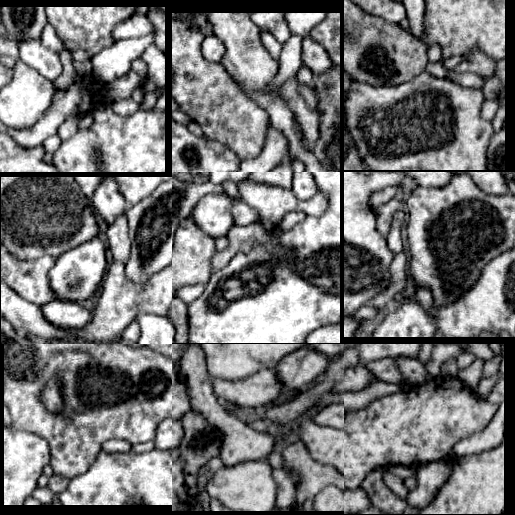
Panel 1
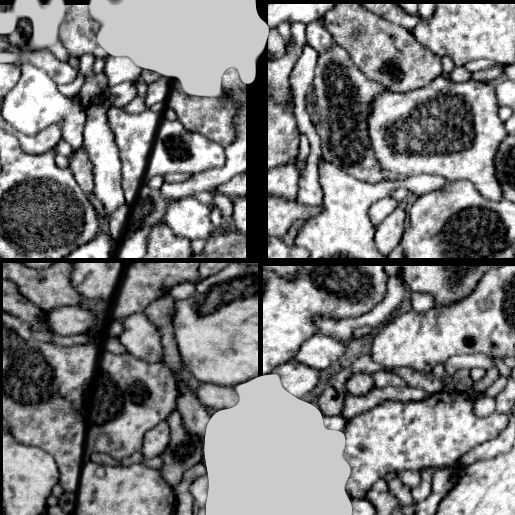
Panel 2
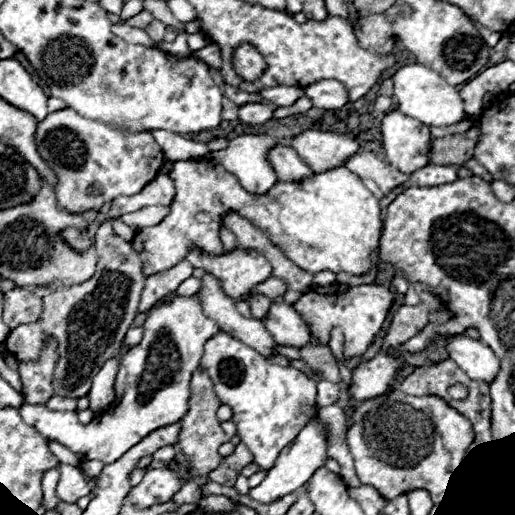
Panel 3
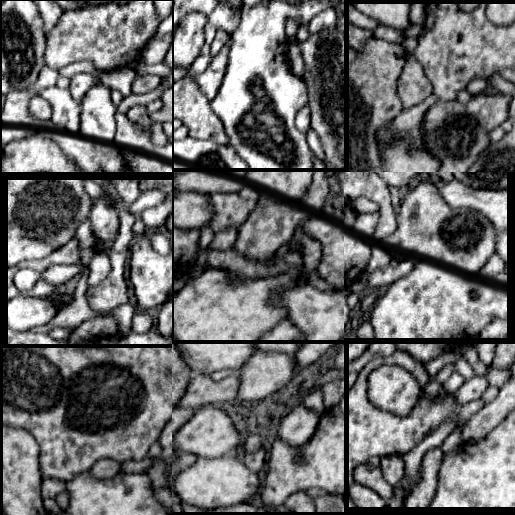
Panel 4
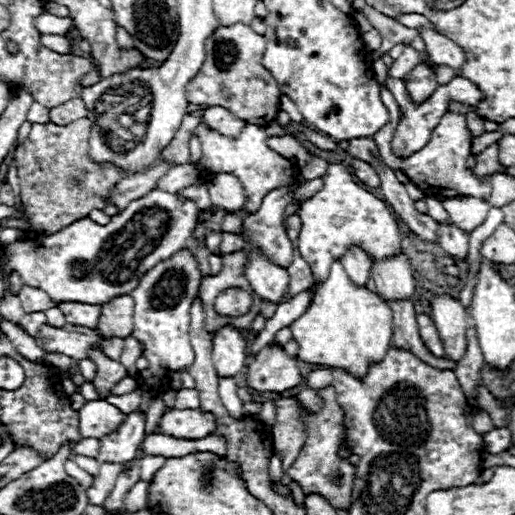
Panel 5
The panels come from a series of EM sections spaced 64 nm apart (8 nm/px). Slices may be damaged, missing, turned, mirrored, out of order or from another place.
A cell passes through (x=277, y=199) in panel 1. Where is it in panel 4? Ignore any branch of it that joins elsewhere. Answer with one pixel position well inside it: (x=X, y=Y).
(x=269, y=226)

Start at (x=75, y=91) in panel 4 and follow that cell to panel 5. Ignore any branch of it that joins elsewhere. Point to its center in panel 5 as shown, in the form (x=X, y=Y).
(x=47, y=492)

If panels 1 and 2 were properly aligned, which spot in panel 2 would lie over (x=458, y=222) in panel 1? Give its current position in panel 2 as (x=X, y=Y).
(x=462, y=230)

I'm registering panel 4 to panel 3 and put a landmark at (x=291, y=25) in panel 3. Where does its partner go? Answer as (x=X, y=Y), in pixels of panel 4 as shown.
(x=382, y=448)

